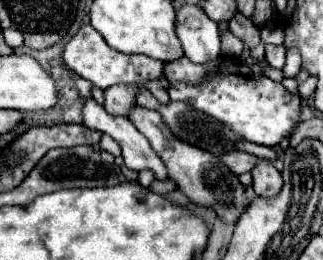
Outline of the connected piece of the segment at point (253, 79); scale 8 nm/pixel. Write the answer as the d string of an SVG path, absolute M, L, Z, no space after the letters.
M227 70L209 76L207 82L199 86L191 84L173 84L169 88L171 100L181 100L199 108L199 112L207 112L207 116L215 116L223 120L233 132L239 132L249 142L263 144L263 146L277 146L283 138L289 138L297 124L301 122L301 96L289 92L283 84L269 80L267 76L237 76Z

